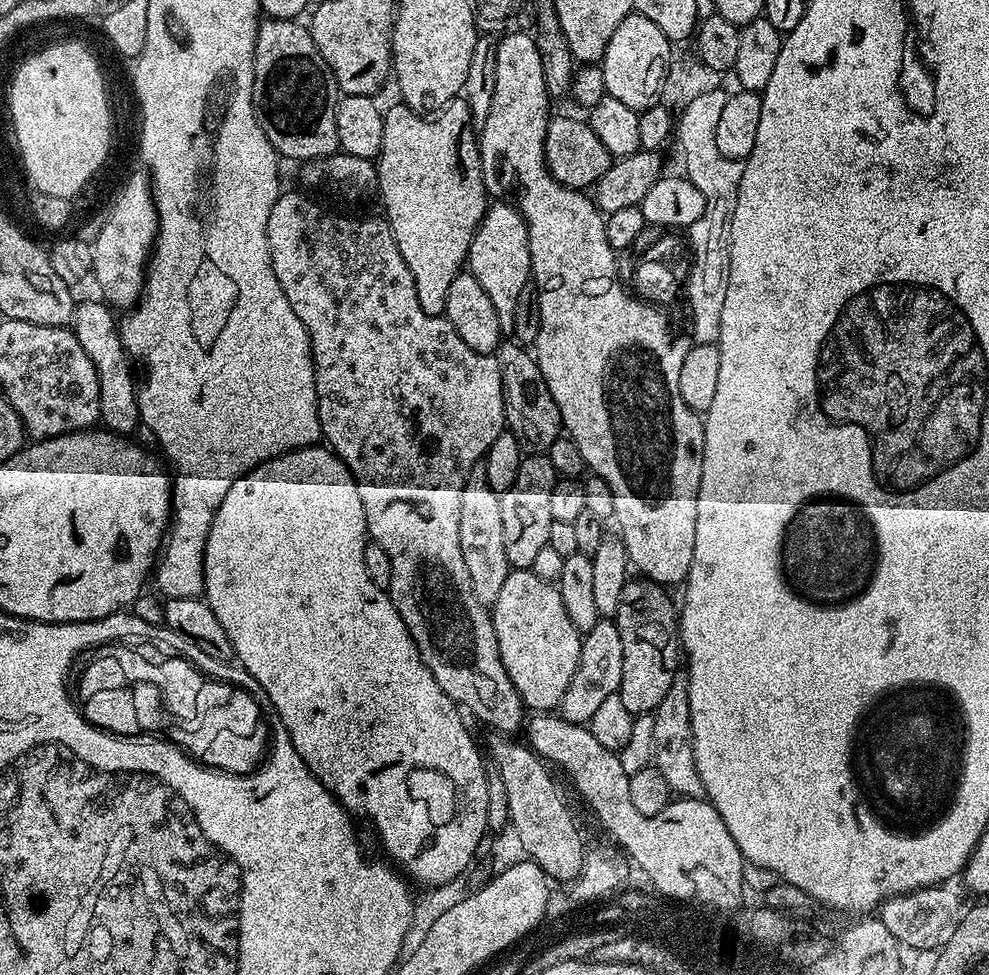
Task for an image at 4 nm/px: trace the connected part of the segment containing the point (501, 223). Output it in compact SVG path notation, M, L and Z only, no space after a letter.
M496 202L485 212L482 222L476 227L466 261L467 271L486 290L494 311L498 314L501 333L512 334L514 330L514 306L522 286L530 281L532 263L528 249L528 227L519 208L508 202Z

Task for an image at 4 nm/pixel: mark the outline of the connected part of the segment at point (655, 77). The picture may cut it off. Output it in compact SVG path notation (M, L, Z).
M633 10L626 18L622 18L622 22L618 22L618 30L614 30L610 42L606 42L604 58L598 64L605 79L607 95L618 98L618 102L637 110L643 110L657 104L661 99L663 84L667 80L674 57L672 48L674 48L673 41L668 40L666 34L662 34L662 30L658 30L658 26L654 26L654 22L650 22L650 18Z

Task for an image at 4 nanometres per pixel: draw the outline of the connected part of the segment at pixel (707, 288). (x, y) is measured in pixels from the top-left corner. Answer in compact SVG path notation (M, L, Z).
M722 87L700 93L683 105L685 108L678 112L674 124L674 140L680 143L680 152L684 155L683 171L706 198L702 218L698 218L698 222L694 222L690 229L691 235L696 235L696 250L694 246L694 259L686 279L688 304L692 307L692 328L696 331L694 340L697 344L715 344L720 339L722 302L726 302L724 287L728 285L728 227L736 205L736 191L744 173L744 161L726 158L726 154L718 150L718 142L714 142L718 117L722 115L728 98L729 95Z

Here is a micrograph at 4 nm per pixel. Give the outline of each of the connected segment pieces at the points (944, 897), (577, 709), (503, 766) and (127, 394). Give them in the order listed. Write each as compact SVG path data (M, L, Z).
M932 885L931 888L891 896L880 906L878 917L903 947L937 951L950 940L964 913L959 896L948 887L950 886Z
M602 618L594 630L583 633L580 642L578 670L566 690L558 709L559 715L575 724L587 725L594 718L598 706L610 695L619 693L622 682L622 637L611 619Z
M508 734L489 735L488 748L492 751L494 766L506 782L506 802L510 802L511 831L516 831L516 840L524 847L523 855L531 858L548 875L549 881L575 881L586 859L586 847L580 837L580 828L551 776L549 765L541 760L527 743L515 744Z
M90 300L80 303L73 309L72 329L82 350L94 363L99 384L99 414L101 425L117 435L128 436L135 427L139 427L140 411L137 404L138 386L132 376L130 358L121 341L117 317L113 309L103 301Z

